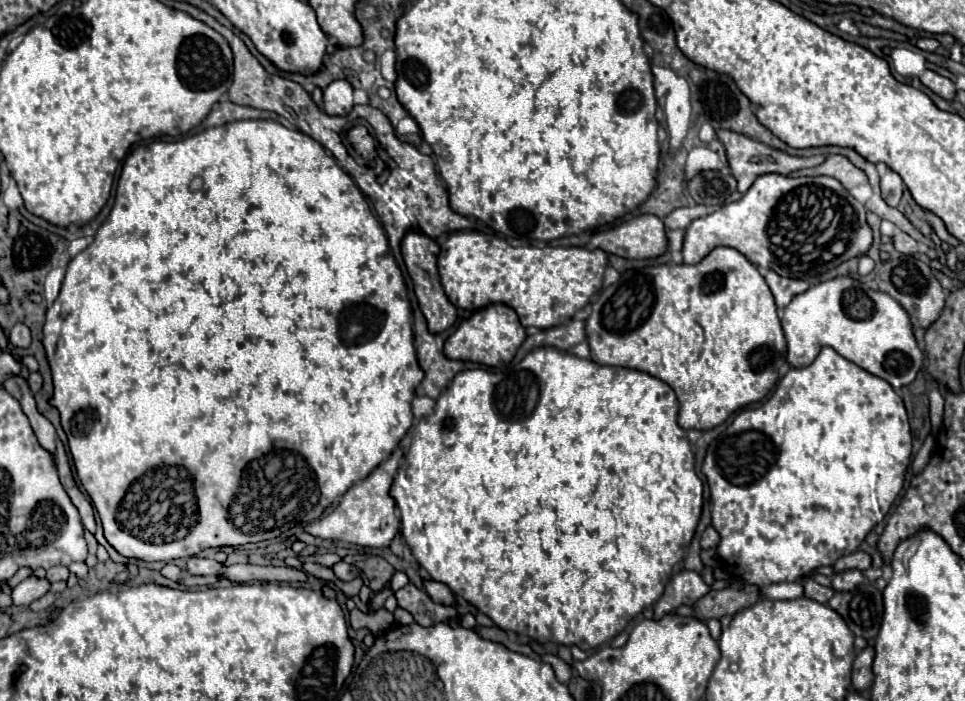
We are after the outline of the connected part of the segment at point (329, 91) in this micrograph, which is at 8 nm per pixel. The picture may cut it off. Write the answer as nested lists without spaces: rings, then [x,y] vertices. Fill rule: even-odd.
[[[336,79],[324,89],[322,109],[328,115],[344,115],[344,113],[350,113],[352,107],[354,107],[352,85],[346,79]]]

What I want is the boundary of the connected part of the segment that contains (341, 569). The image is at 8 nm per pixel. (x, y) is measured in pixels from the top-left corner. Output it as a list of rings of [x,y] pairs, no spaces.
[[[344,561],[336,563],[332,569],[334,569],[336,577],[338,577],[338,579],[342,579],[342,581],[352,581],[354,577],[358,577],[358,575],[360,575],[360,573],[358,573],[358,569],[356,569],[354,565],[348,565],[348,563],[344,563]]]

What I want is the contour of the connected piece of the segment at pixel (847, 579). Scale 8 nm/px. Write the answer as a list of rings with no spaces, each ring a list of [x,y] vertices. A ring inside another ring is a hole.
[[[850,569],[850,571],[840,571],[832,577],[832,587],[836,591],[848,591],[848,589],[856,589],[856,585],[860,585],[864,581],[862,571],[858,569]]]

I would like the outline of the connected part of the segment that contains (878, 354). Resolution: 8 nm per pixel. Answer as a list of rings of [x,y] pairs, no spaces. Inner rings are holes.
[[[834,277],[834,279],[822,281],[814,287],[810,287],[808,291],[796,295],[790,301],[790,305],[786,305],[782,311],[782,329],[784,329],[784,337],[788,343],[786,361],[792,367],[808,367],[816,359],[820,349],[824,345],[830,345],[838,355],[856,363],[862,369],[886,379],[894,389],[904,387],[916,379],[918,371],[922,369],[922,359],[924,359],[924,353],[914,339],[912,323],[908,319],[910,319],[908,313],[896,299],[892,299],[888,293],[870,289],[868,285],[864,285],[858,279]]]

